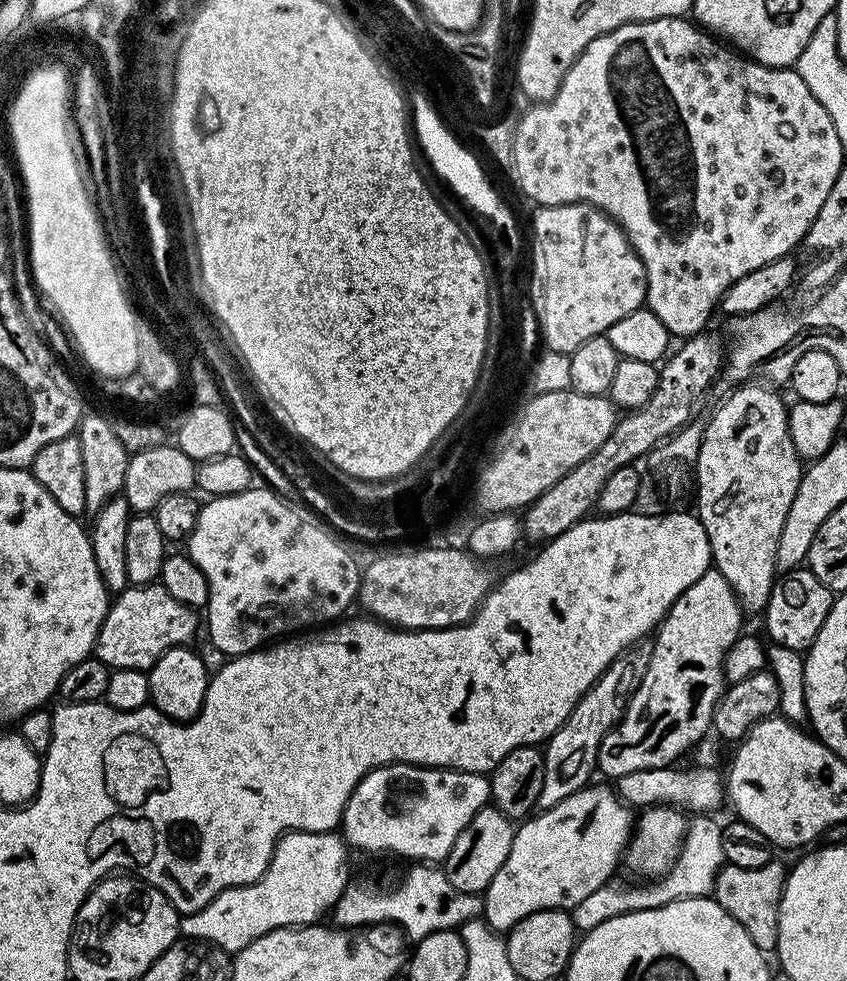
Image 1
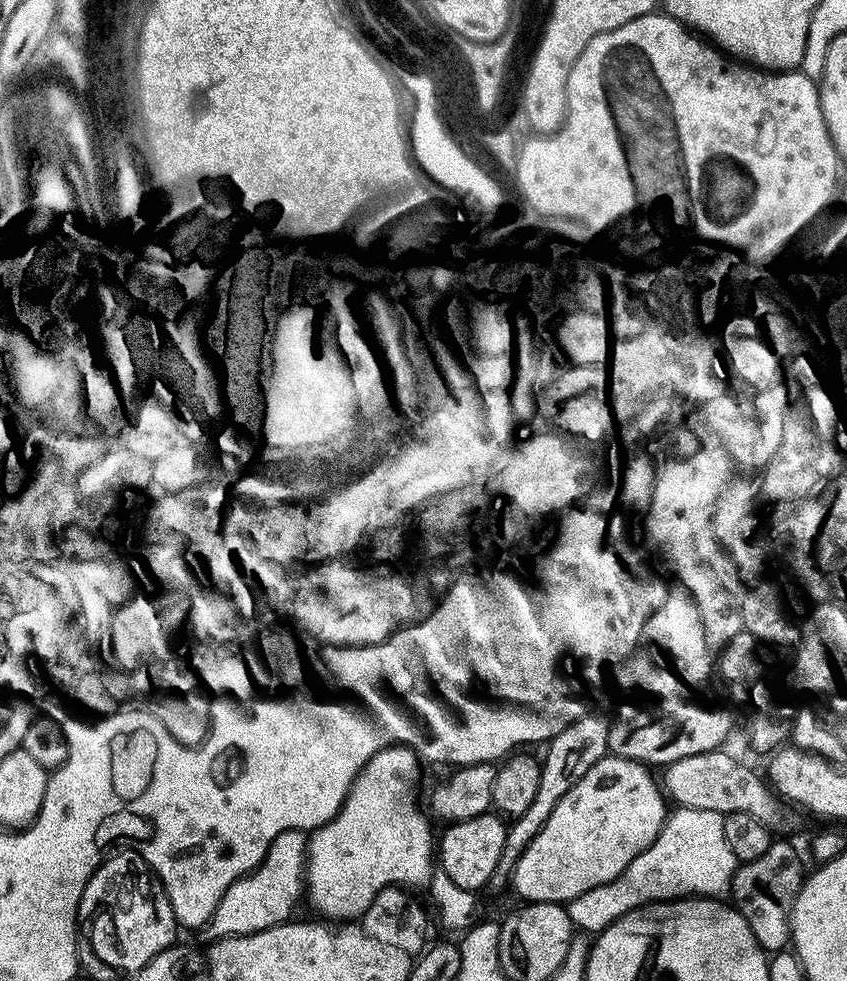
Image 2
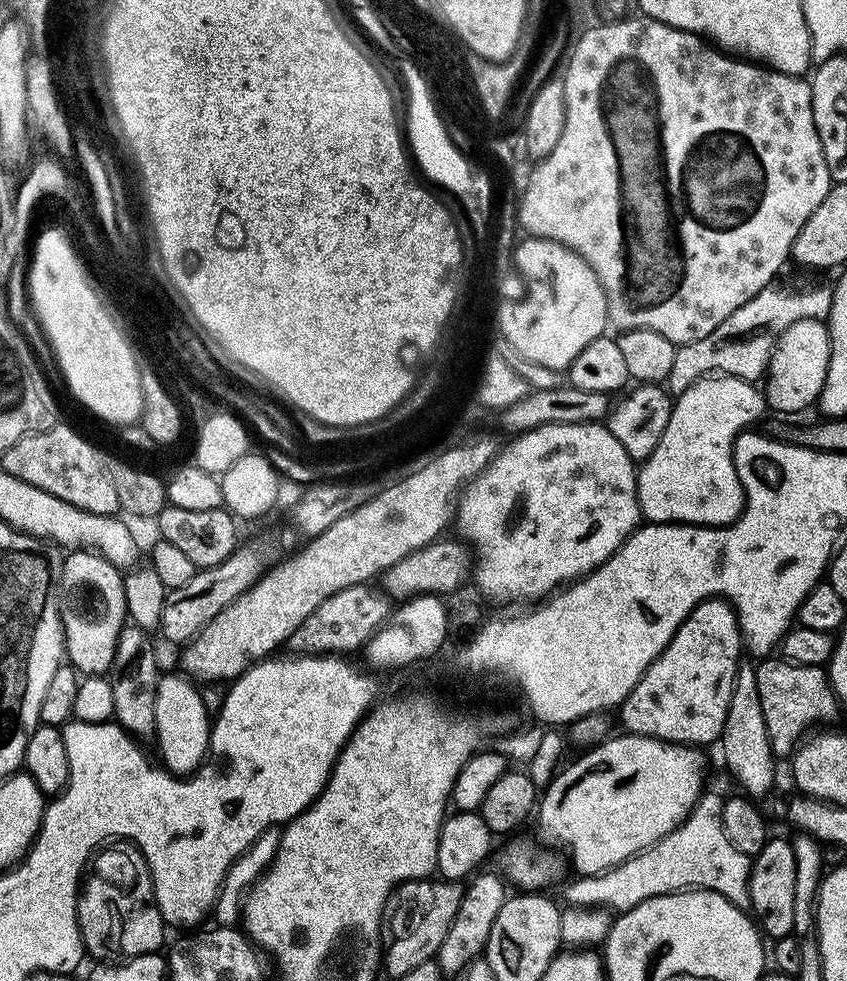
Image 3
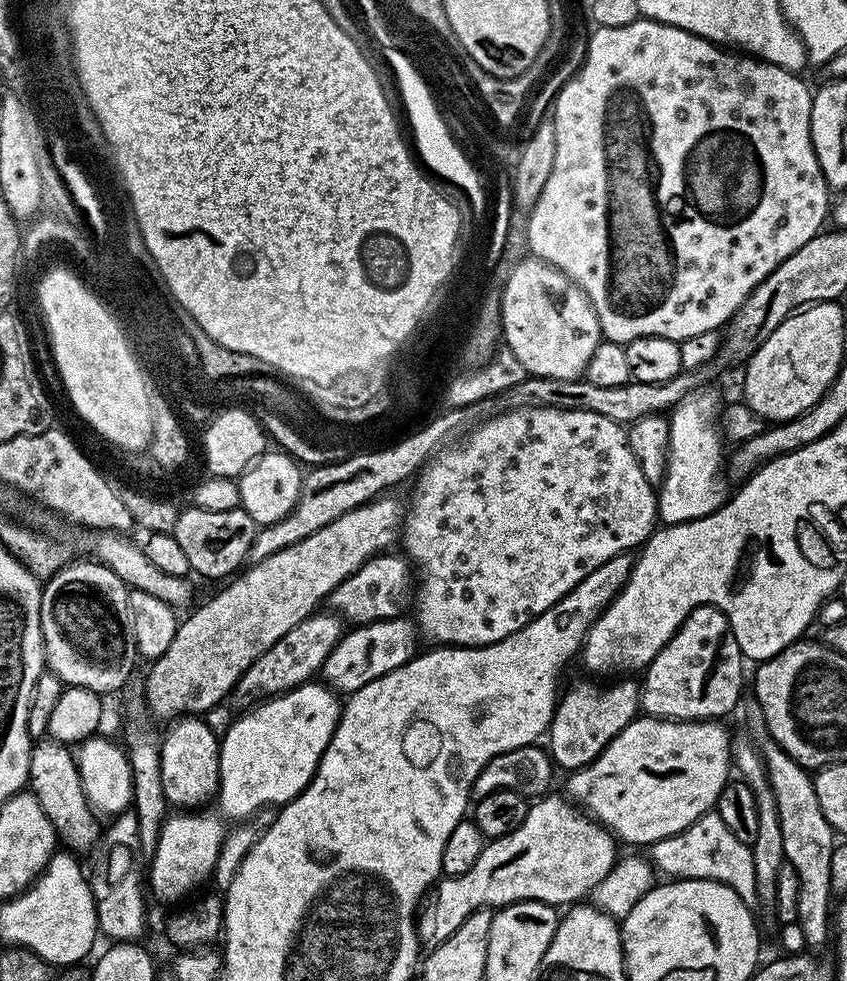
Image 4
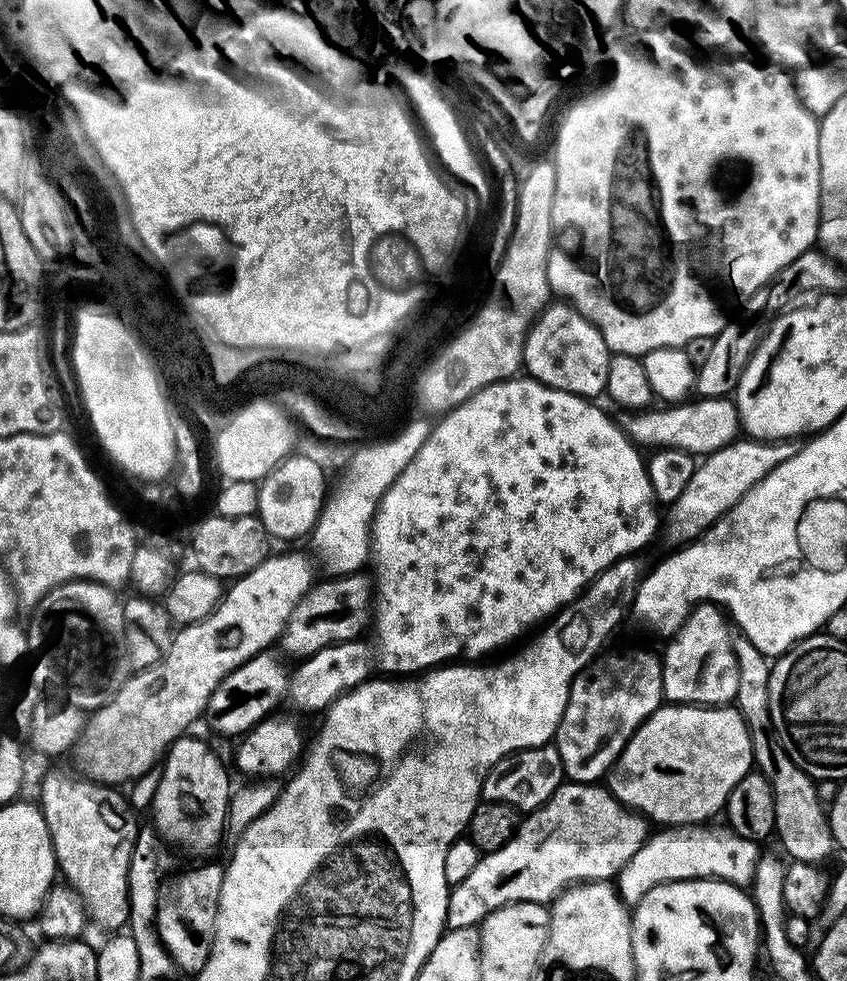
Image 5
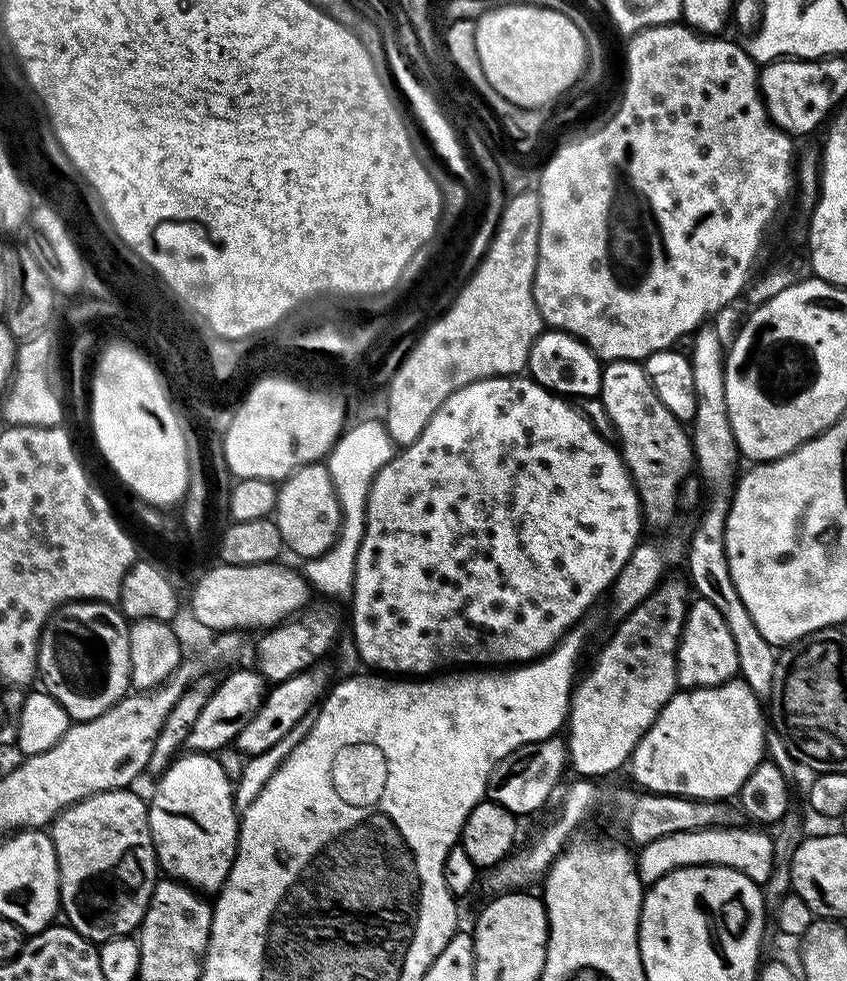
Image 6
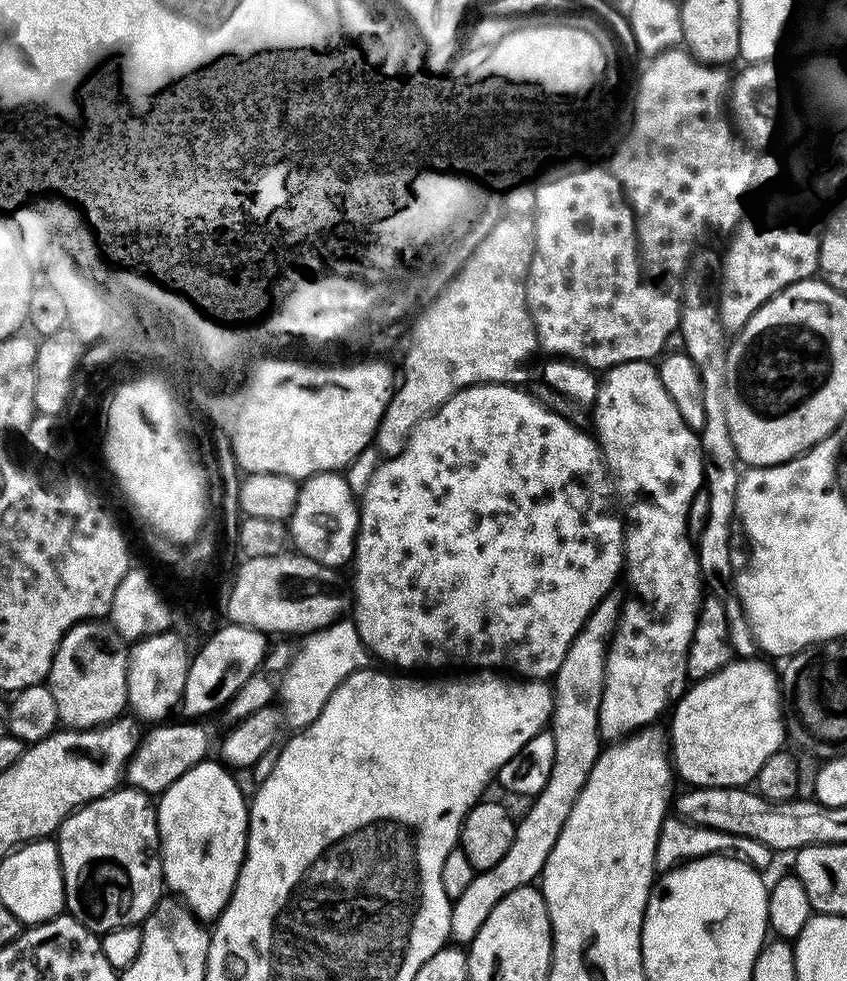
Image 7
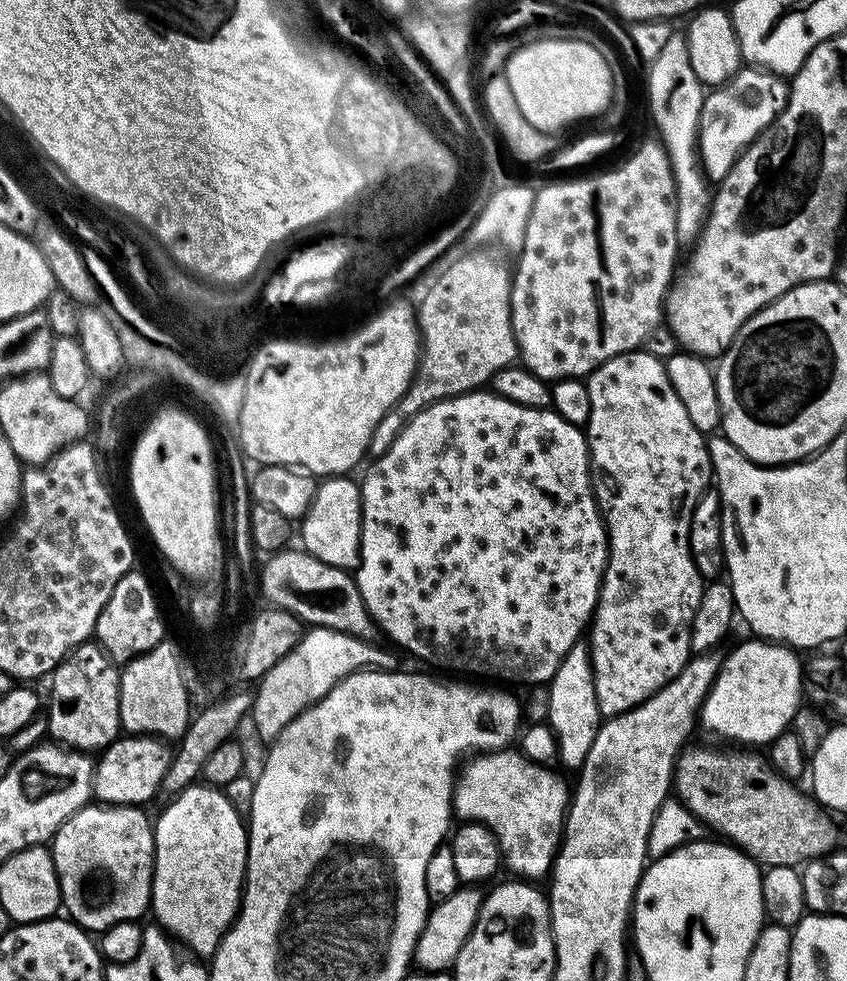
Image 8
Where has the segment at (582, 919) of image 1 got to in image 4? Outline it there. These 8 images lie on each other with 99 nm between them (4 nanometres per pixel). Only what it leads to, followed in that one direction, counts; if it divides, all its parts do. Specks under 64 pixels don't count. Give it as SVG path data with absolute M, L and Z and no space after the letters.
M715 810L698 818L686 831L651 845L650 852L652 852L653 860L651 863L655 869L668 874L667 877L716 880L719 884L725 884L735 890L738 898L742 898L744 904L752 906L757 903L752 849L749 845L738 842L738 838L734 838L734 834L730 834L726 822L722 822L719 812Z

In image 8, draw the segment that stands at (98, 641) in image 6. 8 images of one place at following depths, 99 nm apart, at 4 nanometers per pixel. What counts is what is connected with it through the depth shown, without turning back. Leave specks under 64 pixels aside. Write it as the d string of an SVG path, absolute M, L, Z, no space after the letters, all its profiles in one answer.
M99 644L78 645L50 674L52 697L46 700L48 736L66 748L89 754L107 748L122 732L120 674L121 669L112 663Z

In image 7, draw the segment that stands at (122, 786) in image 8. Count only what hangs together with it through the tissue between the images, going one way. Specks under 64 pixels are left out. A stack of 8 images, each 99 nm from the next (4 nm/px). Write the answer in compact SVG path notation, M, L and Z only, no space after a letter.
M164 722L159 726L152 726L148 733L139 737L138 743L132 756L126 765L126 780L131 787L139 792L149 794L159 794L186 770L190 770L195 764L209 755L208 747L212 744L212 736L203 728L200 722L181 722L182 724L172 724L173 722Z

